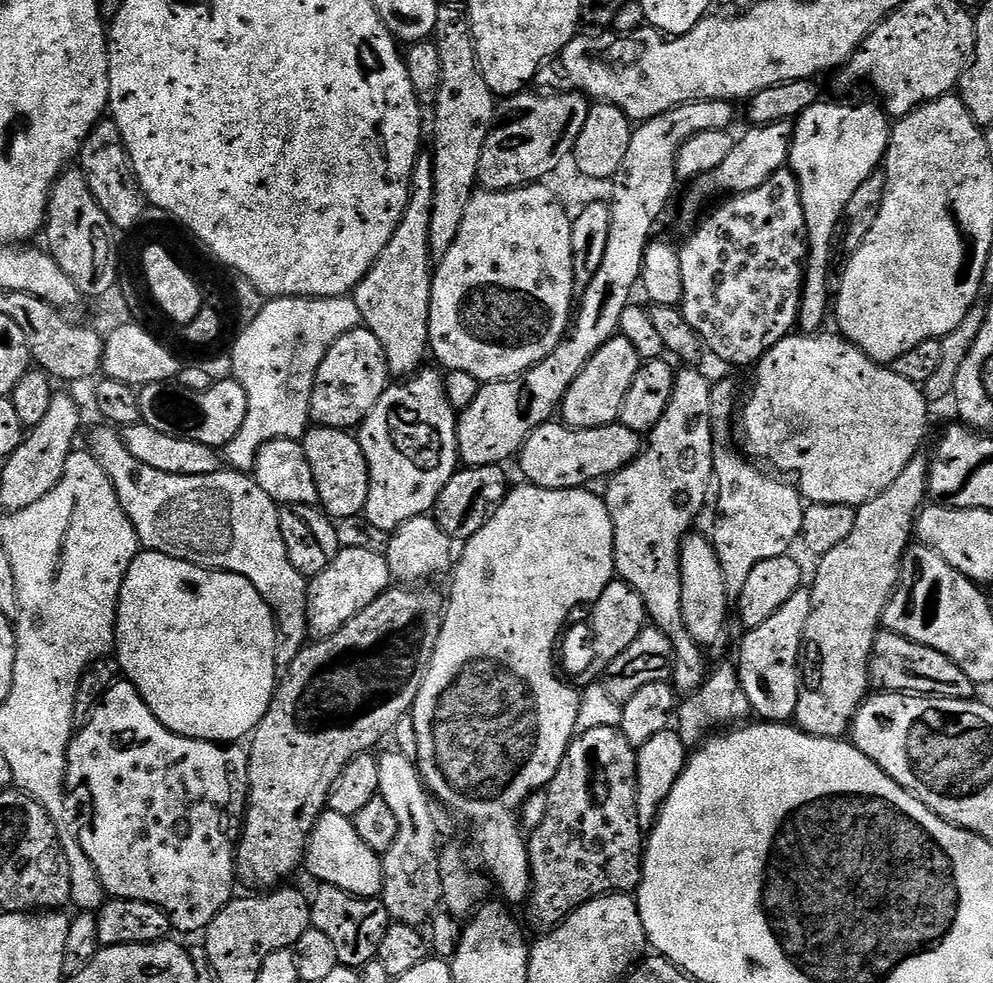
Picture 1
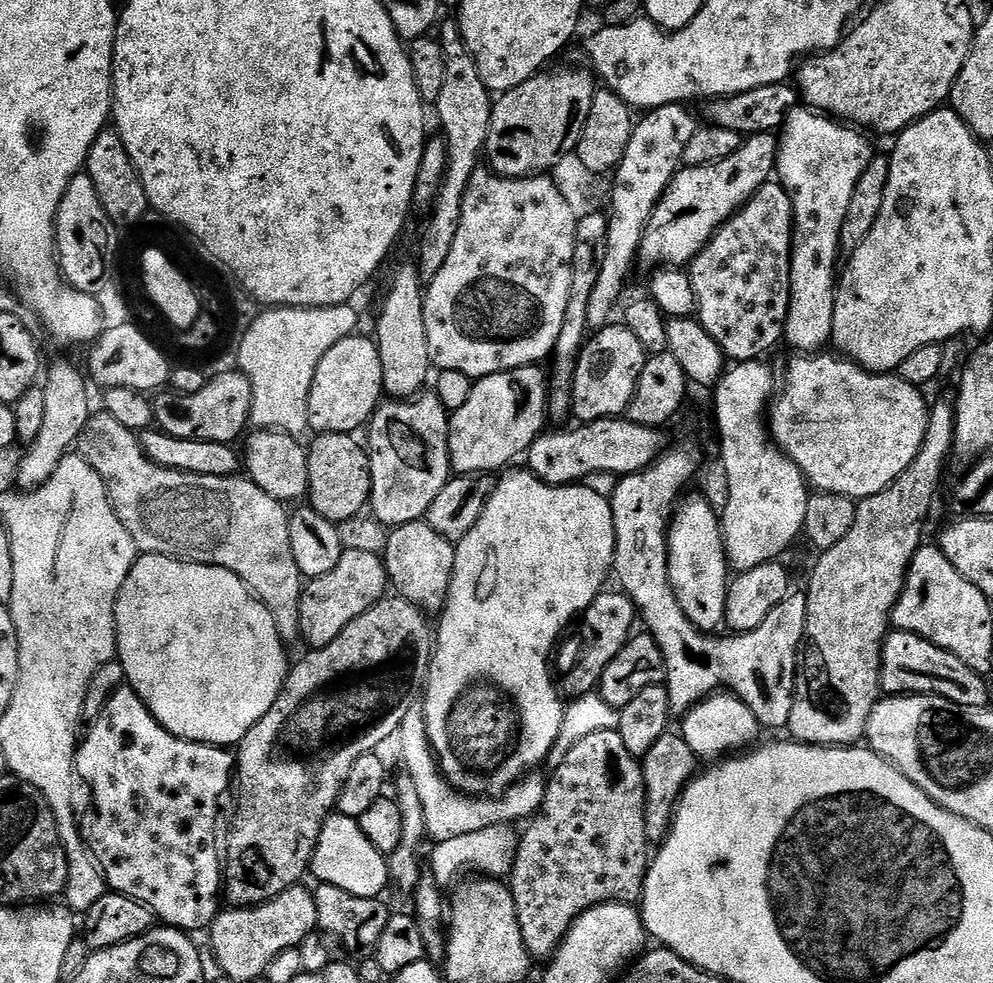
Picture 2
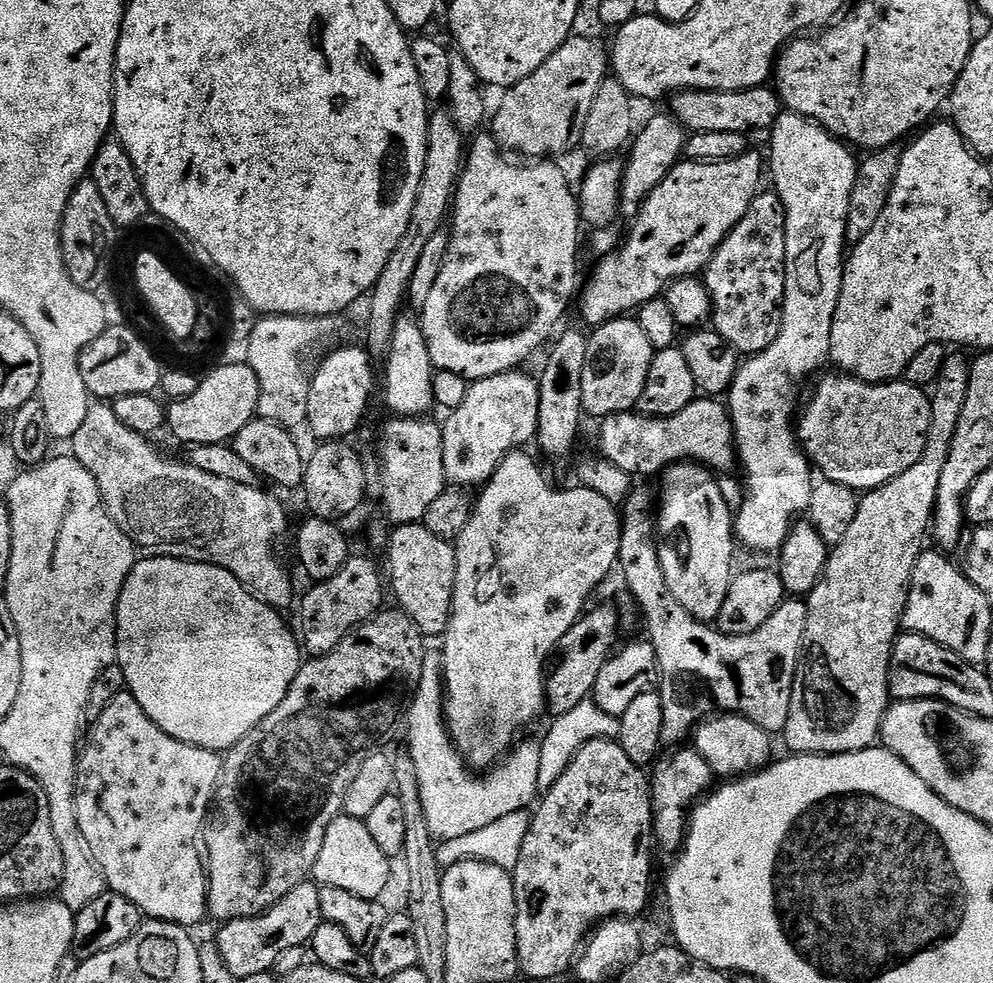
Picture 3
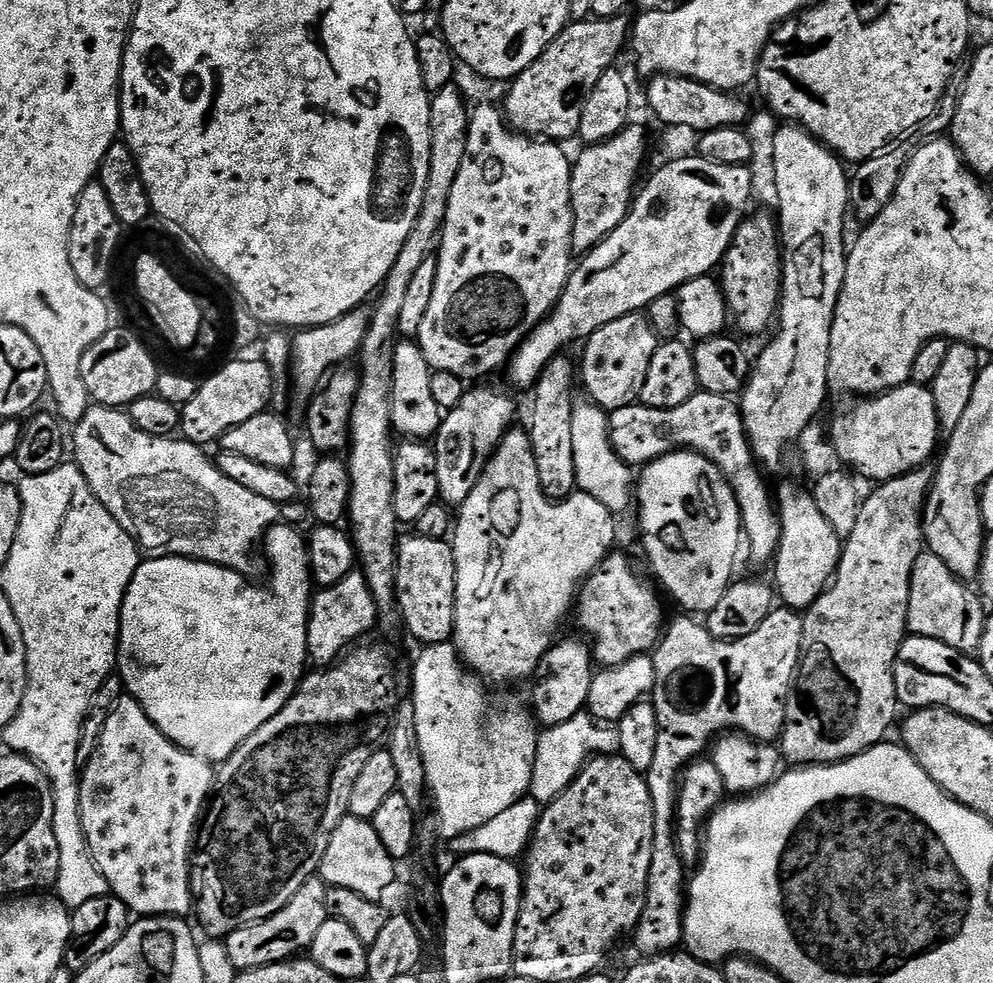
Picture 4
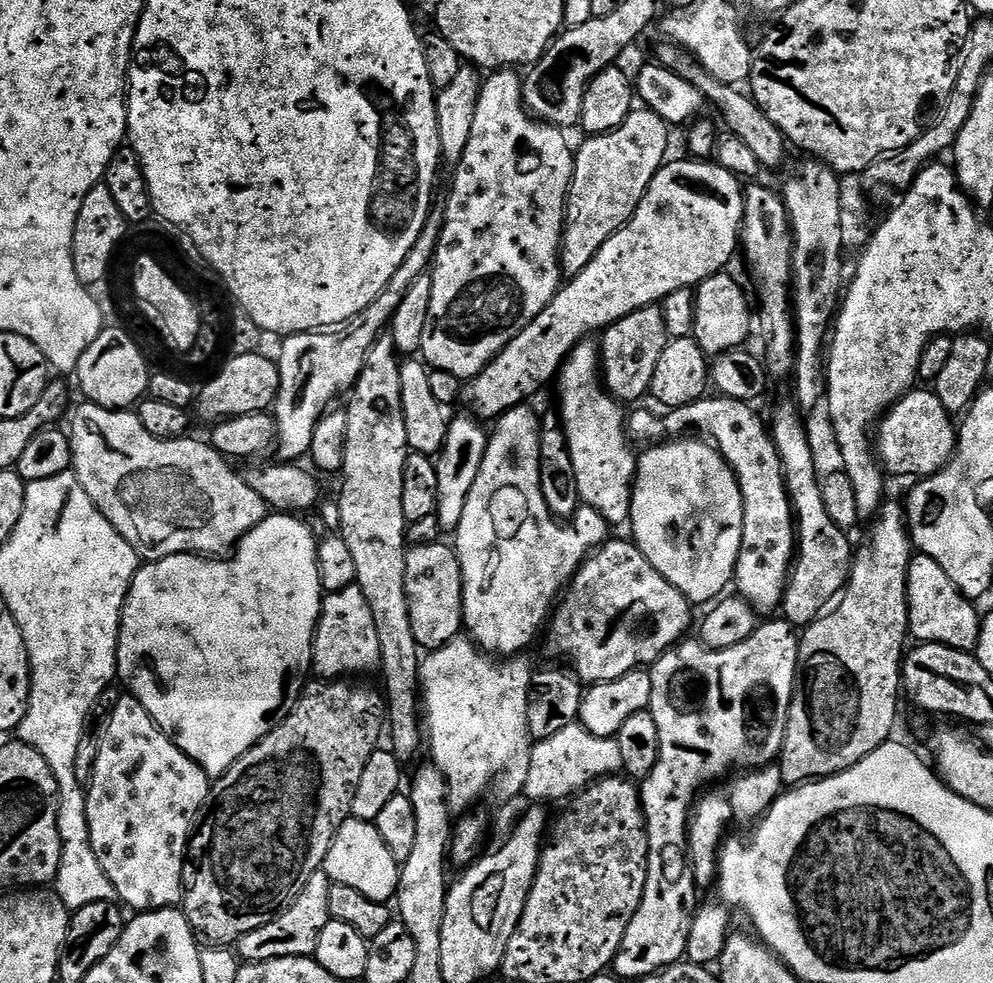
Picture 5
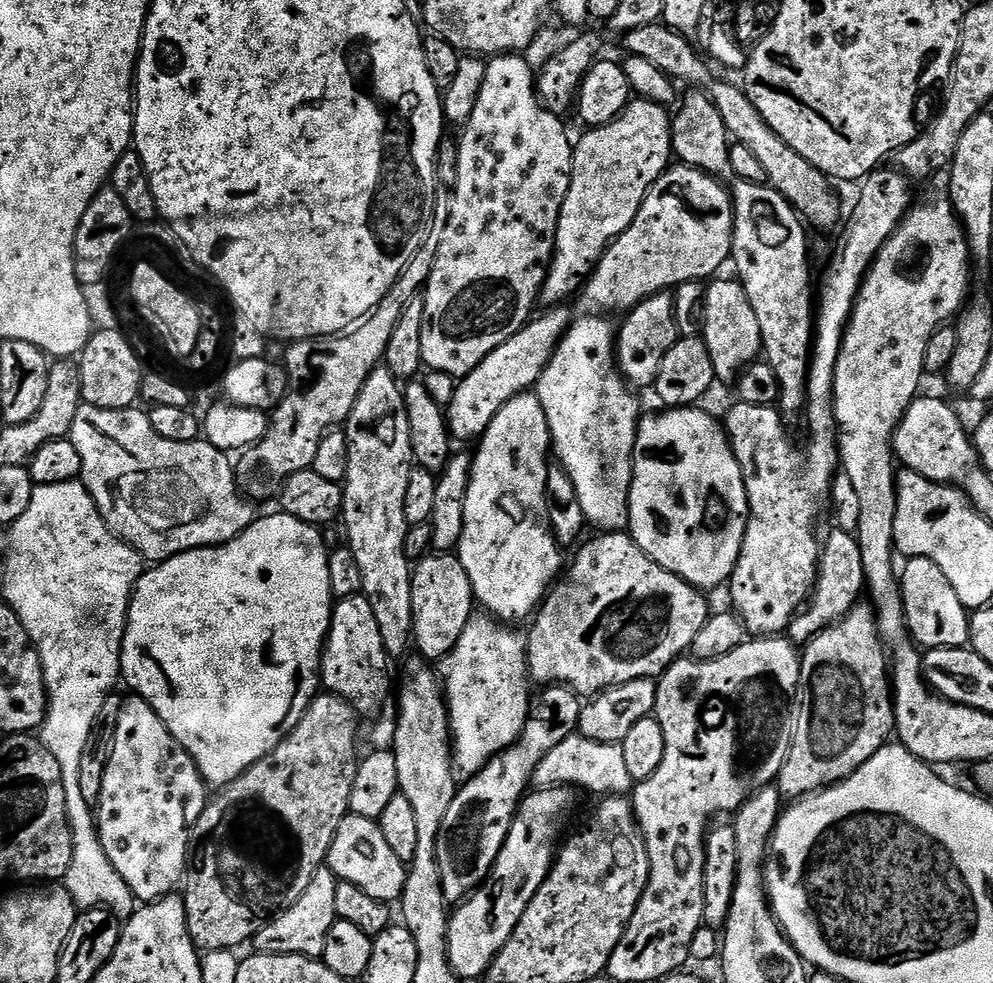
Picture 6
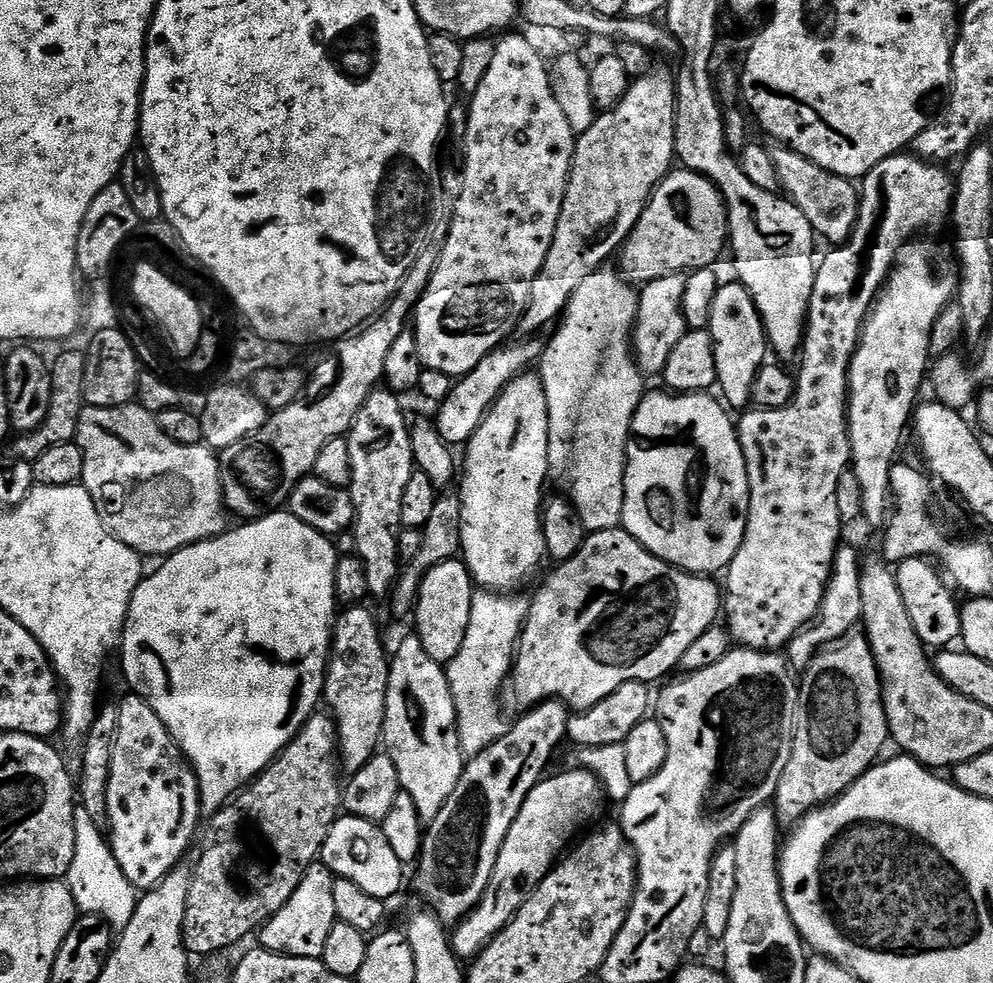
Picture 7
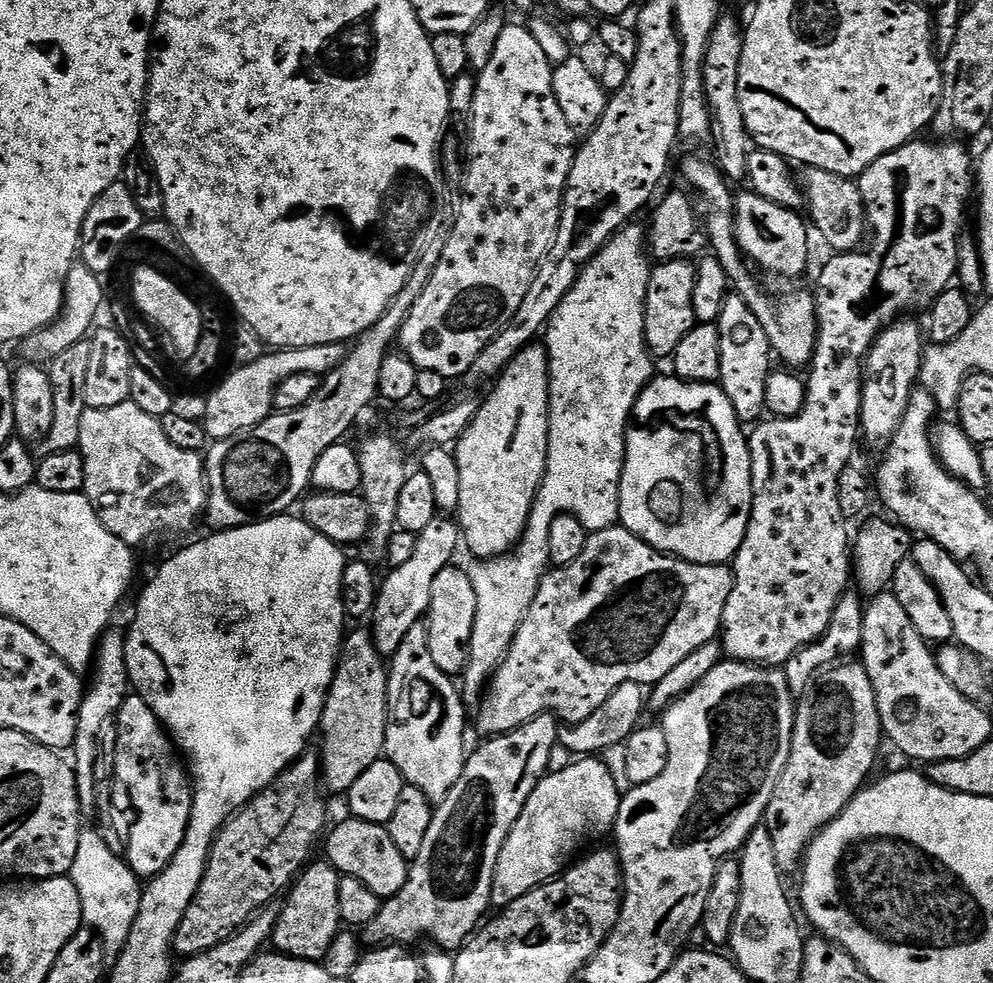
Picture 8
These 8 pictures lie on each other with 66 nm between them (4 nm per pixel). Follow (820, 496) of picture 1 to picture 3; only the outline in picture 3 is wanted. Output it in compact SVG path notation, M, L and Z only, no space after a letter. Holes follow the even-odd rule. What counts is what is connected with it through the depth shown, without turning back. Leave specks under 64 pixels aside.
M835 375L826 377L817 386L812 401L805 408L803 405L798 416L798 439L804 455L823 479L838 482L854 489L858 494L863 494L898 478L898 474L910 470L910 466L923 458L930 430L932 401L925 389L915 388L913 384L868 384L864 380L857 380L855 376Z

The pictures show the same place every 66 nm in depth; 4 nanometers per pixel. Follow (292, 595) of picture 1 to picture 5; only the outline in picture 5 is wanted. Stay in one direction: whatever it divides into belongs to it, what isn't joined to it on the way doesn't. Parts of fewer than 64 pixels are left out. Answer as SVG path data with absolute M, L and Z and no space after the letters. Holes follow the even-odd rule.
M81 403L81 408L76 413L73 411L72 428L70 427L70 439L72 442L72 466L71 471L78 478L78 482L82 486L82 490L86 490L86 494L90 494L90 498L98 506L98 510L108 519L110 526L114 526L114 530L118 530L118 534L122 534L122 538L126 538L126 542L130 542L130 546L134 546L134 550L138 553L141 561L151 562L153 560L161 560L167 556L178 556L181 554L199 554L209 558L219 557L221 554L228 554L235 549L237 543L250 530L254 530L254 526L258 526L258 522L262 522L265 516L269 515L270 509L268 503L262 498L258 498L258 494L254 494L254 490L250 490L250 486L244 481L243 475L238 471L235 472L231 468L229 461L217 450L212 447L211 443L200 440L192 440L193 438L185 438L183 440L159 440L154 438L154 434L150 434L150 430L146 430L146 426L142 426L139 415L132 410L106 410L97 404Z

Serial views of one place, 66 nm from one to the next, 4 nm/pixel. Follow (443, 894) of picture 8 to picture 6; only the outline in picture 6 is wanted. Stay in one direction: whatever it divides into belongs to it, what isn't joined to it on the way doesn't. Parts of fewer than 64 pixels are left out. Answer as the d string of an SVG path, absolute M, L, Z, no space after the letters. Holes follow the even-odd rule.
M562 684L544 686L539 691L531 697L528 721L520 737L506 751L486 762L481 772L475 772L457 787L454 802L450 802L450 810L446 810L446 818L442 818L436 861L440 864L445 901L467 900L484 879L492 875L494 862L506 842L520 801L529 791L538 762L542 762L558 742L567 740L579 729L582 700L577 693Z

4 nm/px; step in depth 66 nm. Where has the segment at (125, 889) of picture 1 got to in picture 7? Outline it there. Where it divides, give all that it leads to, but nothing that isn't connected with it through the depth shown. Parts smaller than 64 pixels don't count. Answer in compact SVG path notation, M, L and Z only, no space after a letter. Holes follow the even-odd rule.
M128 694L124 701L119 701L117 712L117 732L106 790L110 843L114 858L118 858L118 866L122 866L122 874L126 874L126 878L130 878L130 882L138 890L147 890L161 884L183 861L180 859L183 858L184 851L191 844L193 847L194 837L197 835L196 823L202 817L200 787L184 751L166 730L166 726L162 726L162 718L158 718L158 714L150 710L145 700L135 694Z

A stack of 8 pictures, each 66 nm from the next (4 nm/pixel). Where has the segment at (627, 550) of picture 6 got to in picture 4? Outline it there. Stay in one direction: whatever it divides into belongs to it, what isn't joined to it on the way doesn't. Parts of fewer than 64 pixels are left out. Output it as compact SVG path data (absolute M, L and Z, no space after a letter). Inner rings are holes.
M619 550L609 552L608 557L581 584L574 605L574 620L576 616L577 626L590 641L597 665L613 668L635 656L651 653L659 644L666 627L666 615L664 616L664 604L660 601L661 593L653 588L636 573L635 566Z

